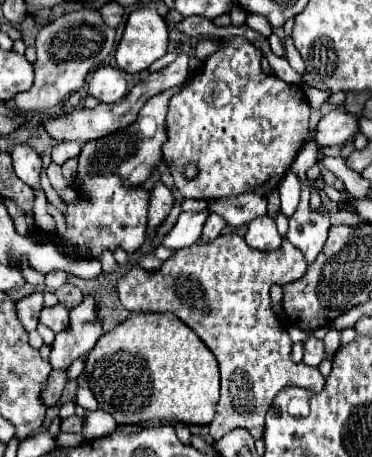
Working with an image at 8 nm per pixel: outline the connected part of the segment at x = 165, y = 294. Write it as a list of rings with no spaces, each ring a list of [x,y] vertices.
[[[224,233],[210,243],[198,241],[180,249],[154,273],[148,273],[142,267],[132,267],[116,283],[118,299],[128,311],[174,313],[190,325],[190,329],[216,355],[222,387],[218,411],[210,423],[210,435],[214,441],[238,427],[248,429],[260,439],[272,399],[284,387],[322,391],[324,377],[320,371],[306,363],[292,361],[290,335],[271,305],[270,287],[274,283],[290,283],[296,279],[296,249],[290,241],[282,241],[276,251],[258,251],[248,247],[240,235]]]

